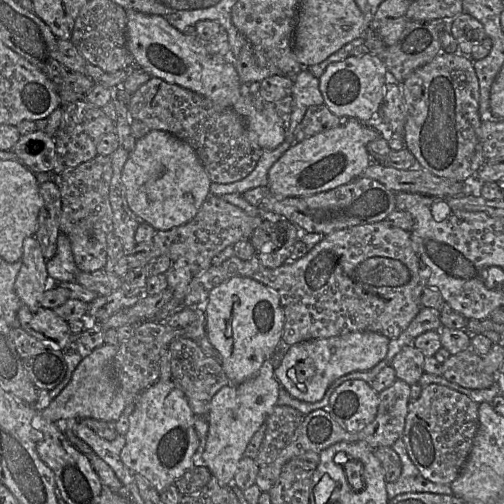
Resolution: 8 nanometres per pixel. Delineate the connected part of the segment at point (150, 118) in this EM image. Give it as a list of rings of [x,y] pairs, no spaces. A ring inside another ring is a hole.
[[[151,77],[130,98],[127,105],[131,131],[136,140],[151,131],[165,131],[188,143],[196,152],[211,182],[230,184],[247,177],[262,153],[250,137],[243,118],[231,109],[223,109],[210,99]]]

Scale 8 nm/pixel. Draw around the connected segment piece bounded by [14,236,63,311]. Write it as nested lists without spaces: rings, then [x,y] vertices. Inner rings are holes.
[[[33,236],[24,240],[21,268],[15,280],[15,292],[22,304],[36,311],[41,307],[41,295],[50,289],[50,283],[63,281],[53,280],[48,276],[40,246]]]

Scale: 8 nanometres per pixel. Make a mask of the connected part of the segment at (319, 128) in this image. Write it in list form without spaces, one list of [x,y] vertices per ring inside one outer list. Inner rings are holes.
[[[322,104],[307,109],[295,133],[295,142],[301,142],[318,133],[336,128],[342,124],[342,119],[333,114]]]

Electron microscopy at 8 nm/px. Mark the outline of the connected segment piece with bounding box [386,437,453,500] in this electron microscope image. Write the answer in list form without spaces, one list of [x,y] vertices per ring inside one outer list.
[[[400,437],[392,445],[393,450],[399,455],[402,463],[402,472],[395,482],[387,482],[386,490],[388,499],[397,495],[410,492],[427,492],[435,494],[453,495],[451,486],[438,484],[423,477],[410,459],[405,443]]]

